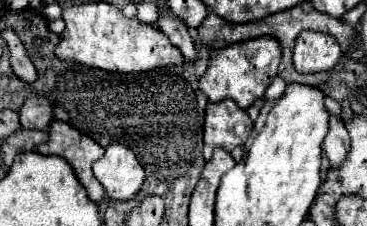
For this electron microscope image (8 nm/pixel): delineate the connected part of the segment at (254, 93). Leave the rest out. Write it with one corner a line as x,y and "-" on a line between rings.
265,35
235,45
227,45
221,49
207,49
207,57
209,57
207,71
199,79
201,93
205,93
211,103
219,103
223,99
235,99
241,109
247,109
265,95
265,89
277,75
277,67
281,61
281,45
277,39

